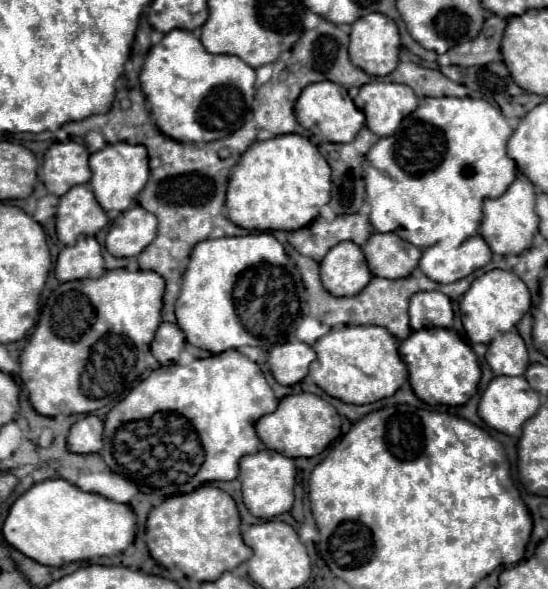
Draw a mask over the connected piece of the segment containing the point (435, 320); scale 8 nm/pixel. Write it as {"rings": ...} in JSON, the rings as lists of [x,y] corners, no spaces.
{"rings":[[[417,292],[409,300],[409,318],[413,330],[421,330],[421,326],[449,328],[453,322],[451,300],[443,292]]]}

